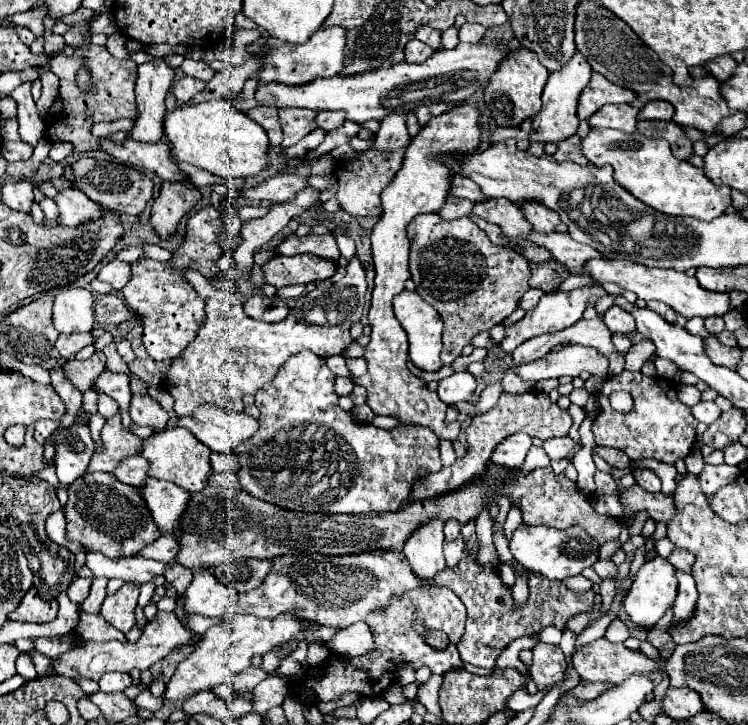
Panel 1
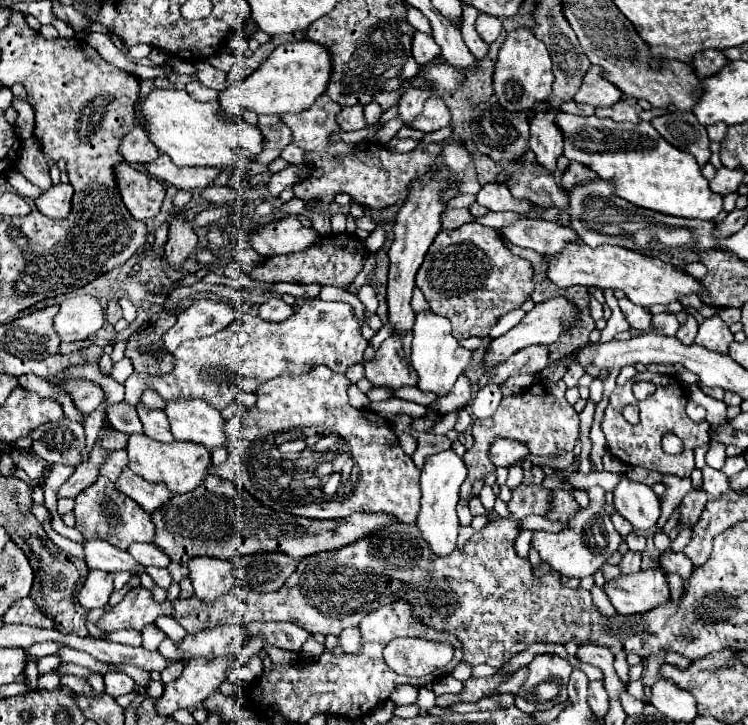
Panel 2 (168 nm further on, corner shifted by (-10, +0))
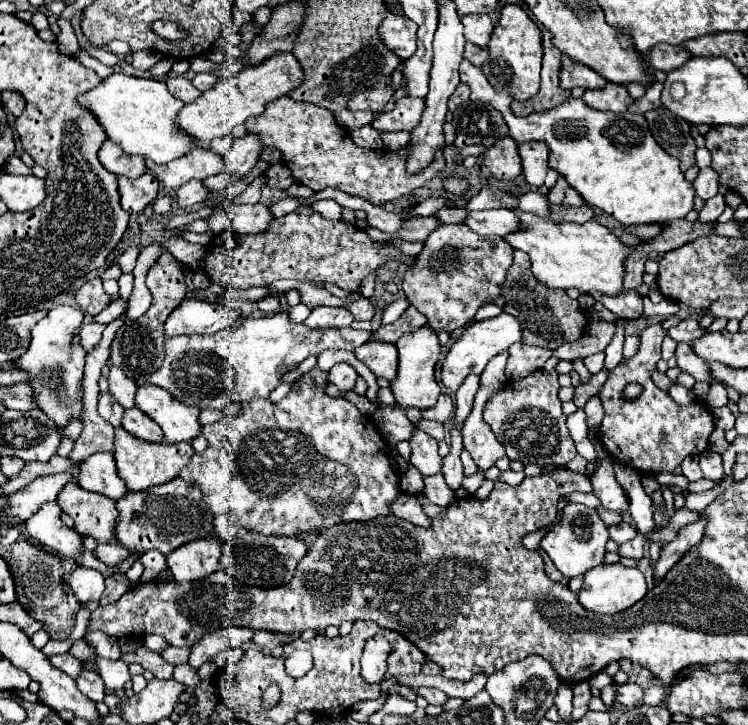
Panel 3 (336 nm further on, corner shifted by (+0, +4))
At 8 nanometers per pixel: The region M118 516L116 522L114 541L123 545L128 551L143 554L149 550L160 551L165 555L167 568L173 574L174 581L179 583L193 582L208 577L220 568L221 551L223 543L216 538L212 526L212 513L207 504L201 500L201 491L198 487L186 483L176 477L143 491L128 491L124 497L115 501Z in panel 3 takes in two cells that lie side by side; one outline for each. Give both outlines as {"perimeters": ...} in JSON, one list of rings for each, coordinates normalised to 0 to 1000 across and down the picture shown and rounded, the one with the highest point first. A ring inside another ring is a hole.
{"perimeters":[[[[239,658],[191,677],[171,677],[166,686],[154,691],[154,698],[158,712],[152,728],[152,746],[171,760],[191,764],[209,757],[218,766],[225,766],[253,746],[289,742],[283,726],[283,708],[269,690],[269,677]]],[[[270,742],[241,752],[221,766],[223,783],[239,804],[258,803],[278,796],[294,783],[298,749],[291,742]]]]}

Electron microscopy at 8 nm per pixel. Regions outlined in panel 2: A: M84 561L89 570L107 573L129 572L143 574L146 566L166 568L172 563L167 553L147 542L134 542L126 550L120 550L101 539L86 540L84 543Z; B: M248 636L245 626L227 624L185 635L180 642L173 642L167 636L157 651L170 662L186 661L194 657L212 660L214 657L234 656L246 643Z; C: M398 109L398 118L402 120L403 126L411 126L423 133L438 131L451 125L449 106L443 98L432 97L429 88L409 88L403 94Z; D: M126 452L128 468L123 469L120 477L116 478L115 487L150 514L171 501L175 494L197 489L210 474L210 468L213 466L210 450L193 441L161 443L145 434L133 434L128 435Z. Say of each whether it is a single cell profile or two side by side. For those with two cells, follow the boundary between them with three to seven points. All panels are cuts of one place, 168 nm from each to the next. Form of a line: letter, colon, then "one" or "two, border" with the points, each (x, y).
A: two, border (126, 549), (139, 563), (145, 566)
B: one
C: two, border (431, 96), (424, 101), (422, 110), (410, 123), (411, 125)
D: two, border (127, 468), (130, 468), (146, 480), (163, 483), (175, 493)

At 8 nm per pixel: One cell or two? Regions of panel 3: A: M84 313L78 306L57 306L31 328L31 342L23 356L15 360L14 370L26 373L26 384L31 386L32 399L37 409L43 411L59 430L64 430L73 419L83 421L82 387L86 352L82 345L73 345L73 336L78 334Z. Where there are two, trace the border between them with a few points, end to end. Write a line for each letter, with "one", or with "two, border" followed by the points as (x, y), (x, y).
A: one

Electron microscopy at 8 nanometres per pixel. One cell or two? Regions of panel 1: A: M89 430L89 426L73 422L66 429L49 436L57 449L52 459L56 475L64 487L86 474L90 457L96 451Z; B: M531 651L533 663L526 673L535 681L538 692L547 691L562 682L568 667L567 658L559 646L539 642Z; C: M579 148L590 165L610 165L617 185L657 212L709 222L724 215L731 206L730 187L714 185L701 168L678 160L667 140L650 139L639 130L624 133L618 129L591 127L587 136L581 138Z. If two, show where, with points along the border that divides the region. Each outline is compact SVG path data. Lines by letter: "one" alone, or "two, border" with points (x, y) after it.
A: one
B: one
C: one

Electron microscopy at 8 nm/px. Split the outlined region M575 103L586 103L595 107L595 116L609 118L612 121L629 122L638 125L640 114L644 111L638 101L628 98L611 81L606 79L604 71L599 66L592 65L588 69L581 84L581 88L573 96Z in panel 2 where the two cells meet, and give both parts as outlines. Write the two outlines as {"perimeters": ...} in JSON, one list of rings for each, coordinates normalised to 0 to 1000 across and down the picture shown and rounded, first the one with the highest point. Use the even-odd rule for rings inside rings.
{"perimeters":[[[[791,90],[779,106],[777,121],[766,132],[766,139],[793,145],[795,149],[811,149],[822,145],[832,134],[829,124],[810,109],[806,95]]],[[[834,132],[817,148],[797,149],[794,159],[802,163],[814,163],[818,167],[841,168],[853,172],[858,167],[854,156],[861,152],[852,142],[850,137]]]]}

